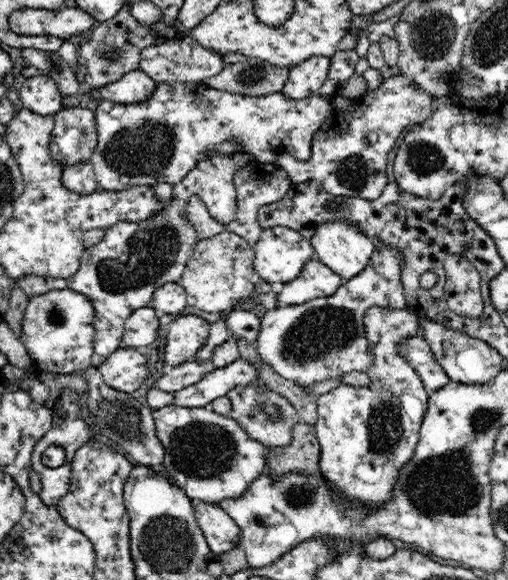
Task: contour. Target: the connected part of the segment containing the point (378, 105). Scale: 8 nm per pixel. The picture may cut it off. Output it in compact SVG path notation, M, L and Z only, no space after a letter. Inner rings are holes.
M398 74L386 78L377 90L371 90L371 92L365 92L361 95L363 104L359 104L359 97L357 97L353 100L349 99L351 101L349 112L332 110L314 134L309 160L297 161L289 156L279 154L276 164L286 170L293 183L315 180L323 186L325 192L336 197L363 198L368 201L377 200L388 185L387 174L385 173L387 154L393 150L397 138L403 134L406 126L412 127L415 124L421 124L431 116L432 98L433 96L421 90L406 76Z

